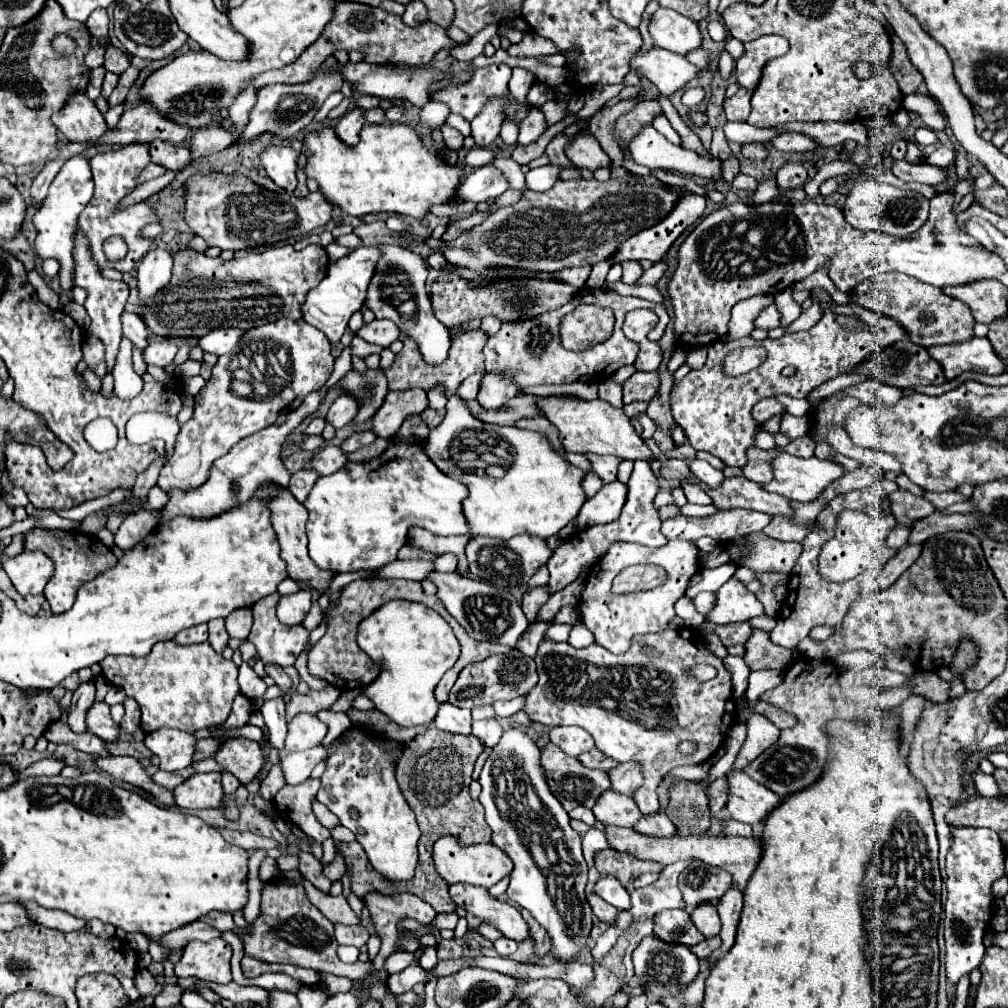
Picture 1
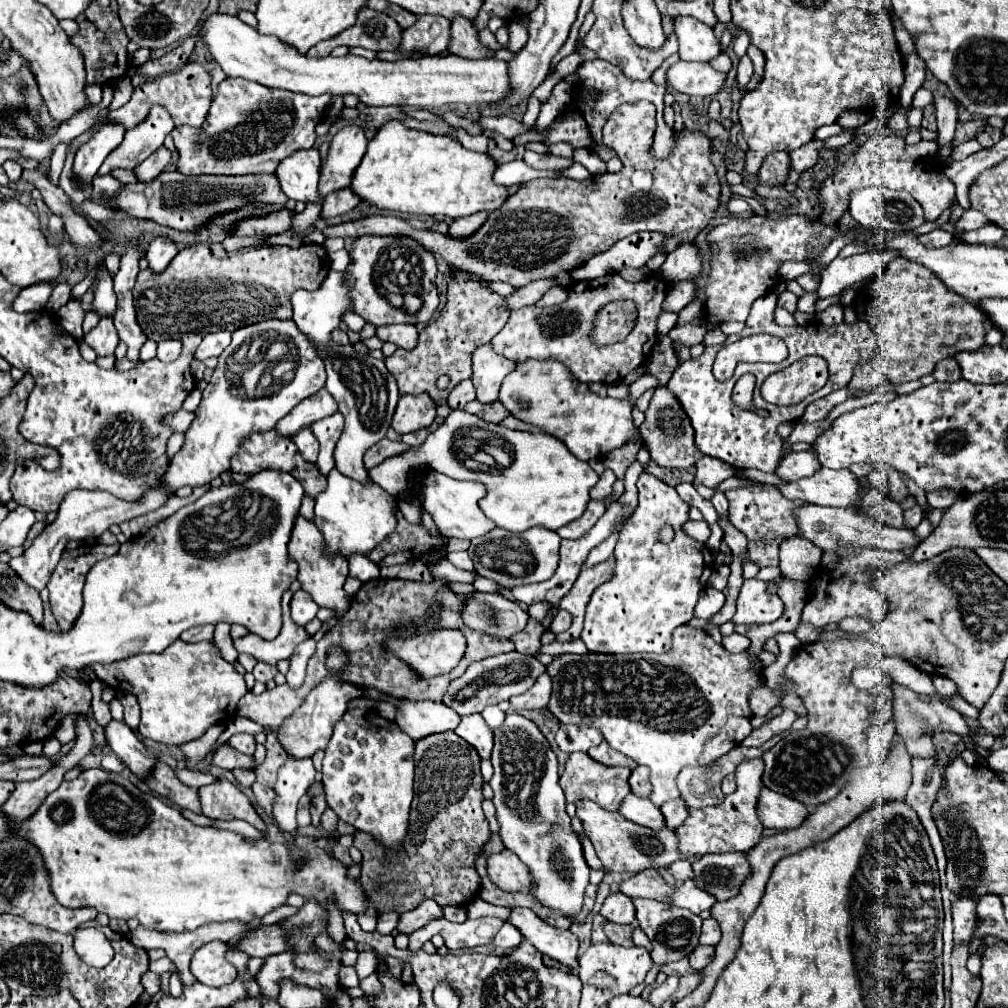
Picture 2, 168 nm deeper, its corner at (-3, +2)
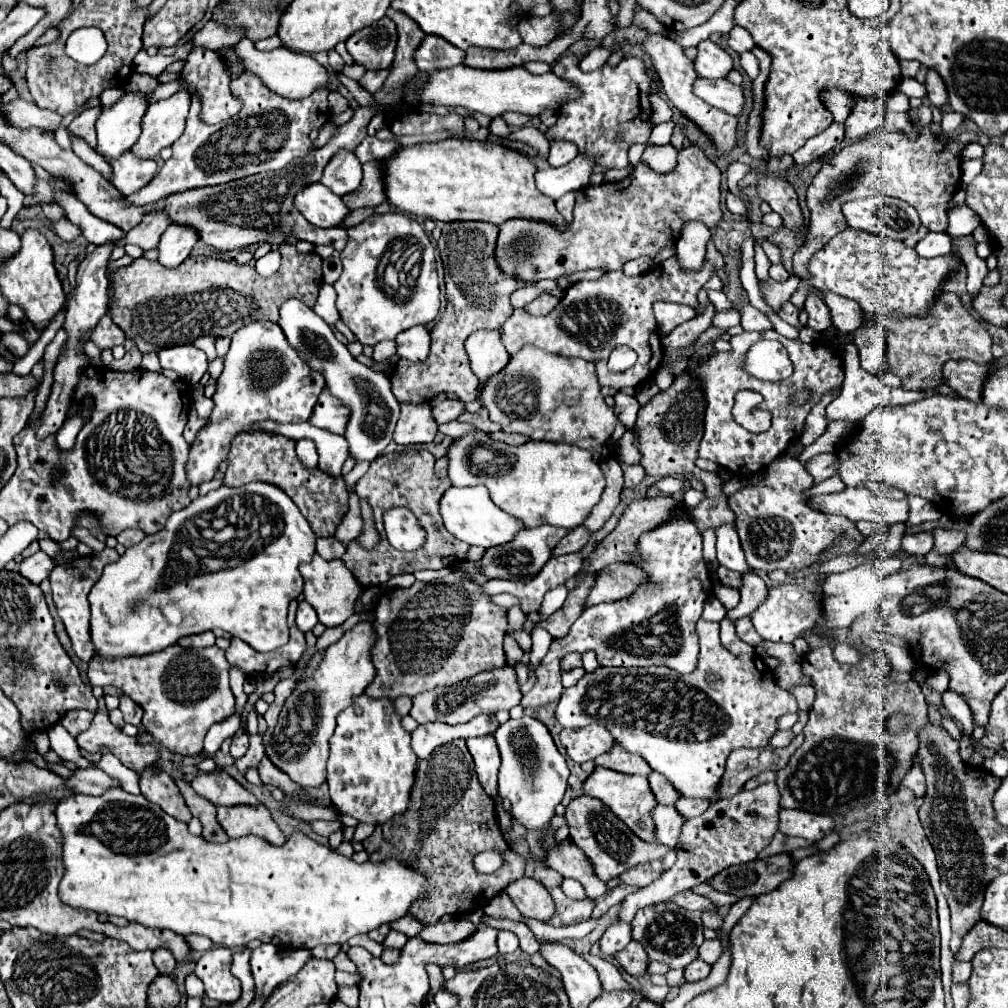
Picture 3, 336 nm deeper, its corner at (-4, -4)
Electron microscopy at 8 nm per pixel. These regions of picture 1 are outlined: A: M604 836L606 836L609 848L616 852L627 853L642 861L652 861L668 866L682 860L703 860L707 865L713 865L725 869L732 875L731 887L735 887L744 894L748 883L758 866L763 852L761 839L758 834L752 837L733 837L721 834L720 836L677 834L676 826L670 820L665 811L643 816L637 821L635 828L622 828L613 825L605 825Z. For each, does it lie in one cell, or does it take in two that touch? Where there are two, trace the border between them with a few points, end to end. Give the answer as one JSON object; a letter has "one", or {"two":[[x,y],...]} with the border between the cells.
{"A":{"two":[[634,828],[651,836],[677,834]]}}

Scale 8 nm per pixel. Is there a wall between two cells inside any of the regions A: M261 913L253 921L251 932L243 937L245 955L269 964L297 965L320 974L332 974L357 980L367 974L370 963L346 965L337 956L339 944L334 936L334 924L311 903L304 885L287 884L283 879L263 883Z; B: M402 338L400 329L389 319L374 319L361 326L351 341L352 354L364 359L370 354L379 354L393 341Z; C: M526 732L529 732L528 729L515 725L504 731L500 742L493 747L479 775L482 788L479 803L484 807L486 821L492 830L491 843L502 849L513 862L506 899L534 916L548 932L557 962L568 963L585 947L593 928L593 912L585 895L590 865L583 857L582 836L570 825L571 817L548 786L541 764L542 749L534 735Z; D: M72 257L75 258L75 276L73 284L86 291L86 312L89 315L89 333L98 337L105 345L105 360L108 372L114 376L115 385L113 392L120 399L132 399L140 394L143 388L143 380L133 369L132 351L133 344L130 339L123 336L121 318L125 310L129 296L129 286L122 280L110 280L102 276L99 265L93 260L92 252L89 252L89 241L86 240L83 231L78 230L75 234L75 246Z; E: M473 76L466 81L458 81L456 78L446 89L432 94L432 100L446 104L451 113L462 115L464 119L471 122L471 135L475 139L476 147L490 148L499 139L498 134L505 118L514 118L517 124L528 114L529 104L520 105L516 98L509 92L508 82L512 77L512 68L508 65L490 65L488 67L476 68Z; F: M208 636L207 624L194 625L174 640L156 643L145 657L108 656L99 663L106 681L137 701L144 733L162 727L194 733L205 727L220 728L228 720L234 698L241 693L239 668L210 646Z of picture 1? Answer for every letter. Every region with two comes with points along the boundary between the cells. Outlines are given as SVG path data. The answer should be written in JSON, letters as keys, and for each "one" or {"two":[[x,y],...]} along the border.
{"A":"one","B":{"two":[[356,334],[368,342],[378,344],[382,348]]},"C":"one","D":{"two":[[123,336],[120,339],[111,371]]},"E":{"two":[[505,117],[507,101],[502,96],[495,96],[480,109],[471,122]]},"F":{"two":[[172,640],[186,645],[206,642]]}}

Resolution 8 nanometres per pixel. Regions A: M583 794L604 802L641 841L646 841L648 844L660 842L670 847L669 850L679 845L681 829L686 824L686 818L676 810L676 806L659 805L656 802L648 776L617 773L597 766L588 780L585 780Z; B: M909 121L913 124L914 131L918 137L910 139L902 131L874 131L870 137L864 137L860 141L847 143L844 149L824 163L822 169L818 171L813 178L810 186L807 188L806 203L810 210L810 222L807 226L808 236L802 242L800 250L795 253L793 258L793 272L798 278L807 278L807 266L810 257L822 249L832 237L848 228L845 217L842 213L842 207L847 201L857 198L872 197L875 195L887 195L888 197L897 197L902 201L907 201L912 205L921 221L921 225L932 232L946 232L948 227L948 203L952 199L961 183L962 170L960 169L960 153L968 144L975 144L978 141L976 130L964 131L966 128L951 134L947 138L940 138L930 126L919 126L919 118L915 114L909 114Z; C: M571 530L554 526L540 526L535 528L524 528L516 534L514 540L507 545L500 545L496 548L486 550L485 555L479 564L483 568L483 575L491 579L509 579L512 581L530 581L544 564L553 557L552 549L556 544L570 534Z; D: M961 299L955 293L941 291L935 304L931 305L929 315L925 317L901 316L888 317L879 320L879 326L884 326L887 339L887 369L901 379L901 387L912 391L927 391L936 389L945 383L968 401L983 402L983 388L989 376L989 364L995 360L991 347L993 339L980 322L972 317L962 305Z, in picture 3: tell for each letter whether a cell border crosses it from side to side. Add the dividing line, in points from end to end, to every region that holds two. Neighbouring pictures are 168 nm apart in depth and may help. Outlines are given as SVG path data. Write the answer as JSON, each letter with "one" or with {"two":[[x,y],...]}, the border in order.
{"A":{"two":[[658,805],[651,811],[651,817],[655,824],[654,835],[657,841]]},"B":"one","C":"one","D":{"two":[[988,364],[979,365],[968,359],[950,359],[942,368],[945,382]]}}

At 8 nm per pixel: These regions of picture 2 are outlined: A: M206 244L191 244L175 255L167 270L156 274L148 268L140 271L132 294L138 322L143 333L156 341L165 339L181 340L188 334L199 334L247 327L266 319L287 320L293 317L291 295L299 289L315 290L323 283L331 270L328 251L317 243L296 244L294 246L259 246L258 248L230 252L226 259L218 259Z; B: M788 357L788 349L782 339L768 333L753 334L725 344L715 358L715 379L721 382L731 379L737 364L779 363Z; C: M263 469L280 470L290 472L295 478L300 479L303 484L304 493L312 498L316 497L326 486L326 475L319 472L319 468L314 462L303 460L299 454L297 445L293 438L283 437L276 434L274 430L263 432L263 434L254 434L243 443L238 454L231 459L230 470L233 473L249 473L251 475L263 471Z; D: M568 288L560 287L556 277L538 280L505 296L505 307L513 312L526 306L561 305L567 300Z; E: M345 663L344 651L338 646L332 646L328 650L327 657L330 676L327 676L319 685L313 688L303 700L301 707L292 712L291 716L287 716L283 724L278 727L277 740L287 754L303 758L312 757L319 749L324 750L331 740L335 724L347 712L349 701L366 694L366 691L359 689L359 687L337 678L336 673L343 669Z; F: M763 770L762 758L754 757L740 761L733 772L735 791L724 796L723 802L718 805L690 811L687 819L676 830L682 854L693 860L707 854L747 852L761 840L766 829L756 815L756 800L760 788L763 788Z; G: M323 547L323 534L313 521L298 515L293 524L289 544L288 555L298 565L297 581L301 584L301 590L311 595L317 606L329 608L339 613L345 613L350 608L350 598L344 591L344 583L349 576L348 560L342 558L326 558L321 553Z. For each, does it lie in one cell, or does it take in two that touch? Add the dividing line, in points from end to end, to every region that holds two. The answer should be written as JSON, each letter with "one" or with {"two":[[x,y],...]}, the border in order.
{"A":"one","B":"one","C":"one","D":{"two":[[558,285],[549,288],[534,305]]},"E":"one","F":"one","G":"one"}

